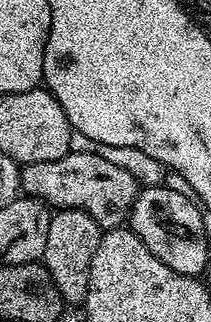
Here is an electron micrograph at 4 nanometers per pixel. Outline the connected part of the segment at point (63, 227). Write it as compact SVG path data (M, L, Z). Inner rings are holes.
M62 208L53 211L42 263L48 269L50 278L65 305L83 305L90 290L90 262L94 262L94 250L98 250L101 235L102 229L98 226L98 222L82 209Z

